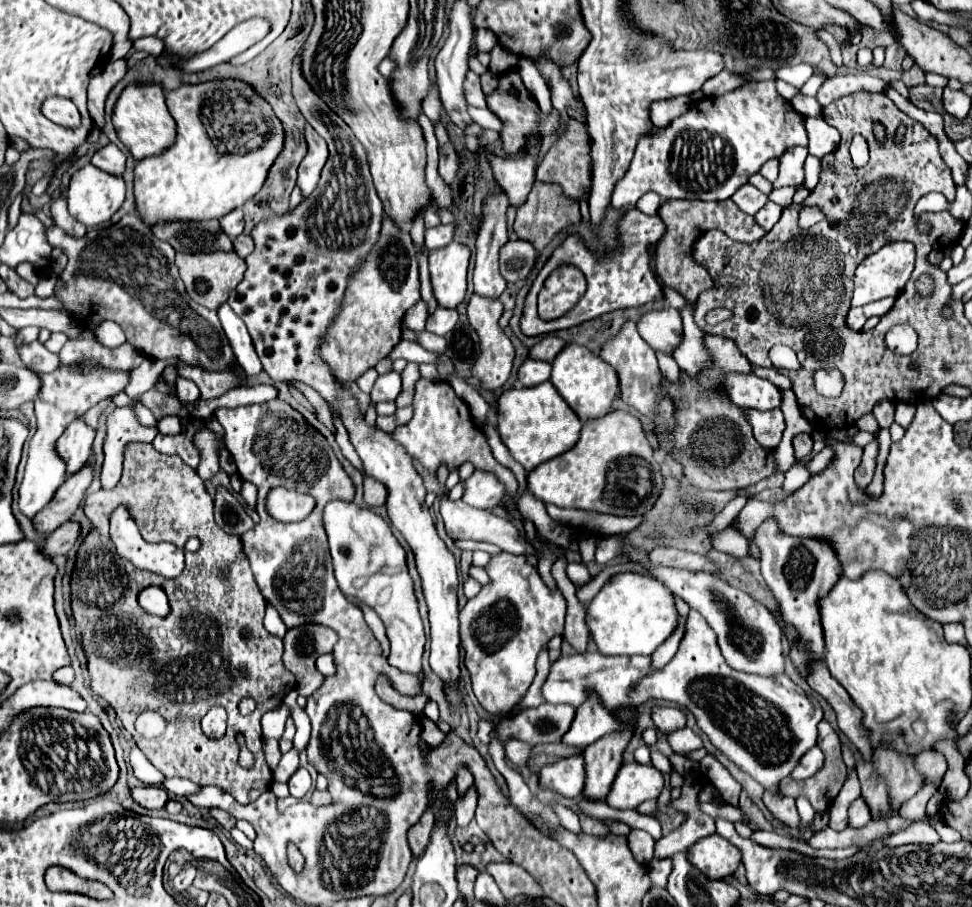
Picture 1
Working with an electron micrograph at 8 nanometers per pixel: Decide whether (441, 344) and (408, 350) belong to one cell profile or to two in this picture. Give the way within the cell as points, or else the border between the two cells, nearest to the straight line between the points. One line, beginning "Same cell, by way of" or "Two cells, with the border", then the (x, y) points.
Two cells, with the border (402, 338), (405, 338), (407, 341), (419, 342), (419, 345), (421, 345), (423, 349), (426, 349), (427, 351), (436, 354), (443, 355)

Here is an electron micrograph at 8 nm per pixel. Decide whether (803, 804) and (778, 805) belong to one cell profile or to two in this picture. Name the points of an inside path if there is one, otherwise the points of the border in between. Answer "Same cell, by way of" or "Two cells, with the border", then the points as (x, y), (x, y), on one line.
Two cells, with the border (795, 798), (796, 806), (802, 824), (804, 826)

